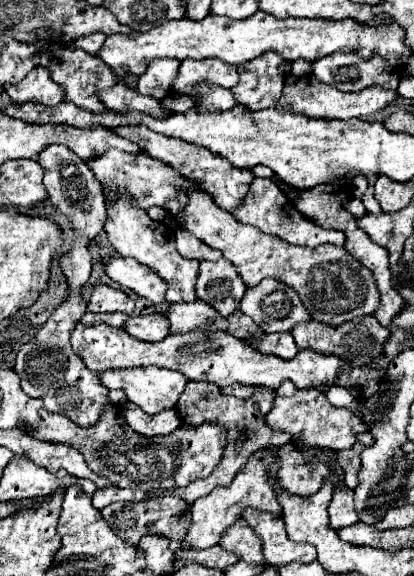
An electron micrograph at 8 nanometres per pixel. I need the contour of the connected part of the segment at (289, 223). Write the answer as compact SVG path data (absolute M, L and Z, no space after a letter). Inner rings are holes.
M254 178L254 182L250 184L248 196L242 200L242 204L232 210L230 214L234 214L234 218L242 224L250 224L250 226L258 226L260 230L264 230L266 234L274 234L280 236L282 240L296 244L296 246L320 246L320 244L344 244L344 234L340 230L324 230L322 226L306 220L294 206L292 202L286 200L286 196L282 196L282 192L276 188L274 180L270 178Z

